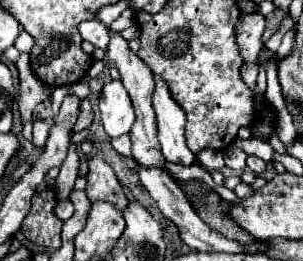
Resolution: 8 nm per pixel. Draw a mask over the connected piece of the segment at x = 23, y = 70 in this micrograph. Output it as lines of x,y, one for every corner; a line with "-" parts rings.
28,54
18,56
16,68
18,68
18,80
20,80
20,86
18,86
18,110
20,110
22,122
24,122
22,138
30,140
32,138
32,110
34,110
36,104
48,100
52,90
32,74

